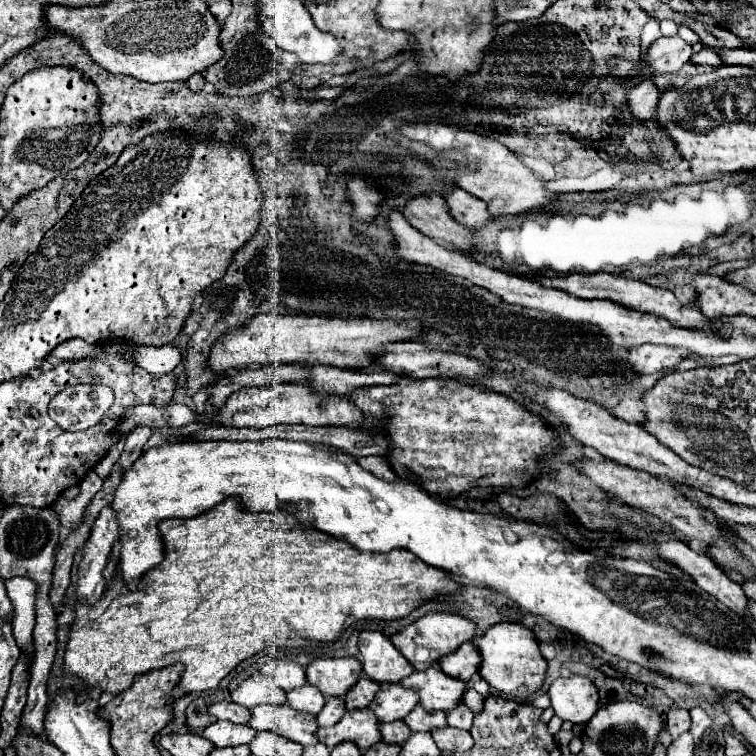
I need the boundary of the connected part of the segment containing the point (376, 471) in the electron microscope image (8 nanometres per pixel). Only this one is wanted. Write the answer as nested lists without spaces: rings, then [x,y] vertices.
[[[357,457],[355,459],[363,469],[367,469],[369,473],[373,473],[373,475],[377,475],[377,477],[381,477],[381,479],[385,479],[385,481],[401,481],[399,477],[397,477],[397,473],[393,471],[393,467],[391,467],[391,463],[389,463],[389,459],[387,457]]]

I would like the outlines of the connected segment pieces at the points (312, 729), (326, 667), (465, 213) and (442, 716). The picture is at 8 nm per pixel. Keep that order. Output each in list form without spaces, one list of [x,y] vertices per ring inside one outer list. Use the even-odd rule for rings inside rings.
[[[257,705],[251,709],[249,725],[255,731],[273,731],[303,747],[317,741],[317,719],[311,713],[295,711],[289,705]]]
[[[315,659],[307,667],[307,683],[315,685],[325,697],[343,697],[361,677],[359,659]]]
[[[459,187],[447,197],[447,205],[451,209],[453,219],[465,227],[471,227],[471,229],[487,225],[493,219],[487,211],[485,201],[469,195],[467,191],[463,191]]]
[[[417,705],[417,707],[405,717],[405,723],[409,725],[411,731],[431,733],[433,729],[447,727],[447,713],[445,713],[445,711],[429,713],[429,709],[421,709],[421,705]]]

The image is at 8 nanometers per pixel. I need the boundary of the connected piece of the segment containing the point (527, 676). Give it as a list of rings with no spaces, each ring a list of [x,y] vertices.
[[[497,623],[477,641],[477,645],[483,655],[479,675],[497,691],[525,699],[543,687],[547,661],[543,659],[531,629],[523,627],[521,623]]]

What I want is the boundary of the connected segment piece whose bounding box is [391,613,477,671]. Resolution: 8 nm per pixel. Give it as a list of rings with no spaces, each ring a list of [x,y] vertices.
[[[429,613],[425,617],[421,617],[419,621],[415,621],[413,625],[405,627],[401,633],[391,637],[391,643],[403,653],[405,659],[411,661],[411,665],[421,671],[427,669],[429,665],[435,665],[439,661],[439,657],[453,653],[455,649],[459,649],[459,645],[471,641],[477,633],[477,627],[473,621],[461,617],[461,615],[453,615],[453,613]]]

